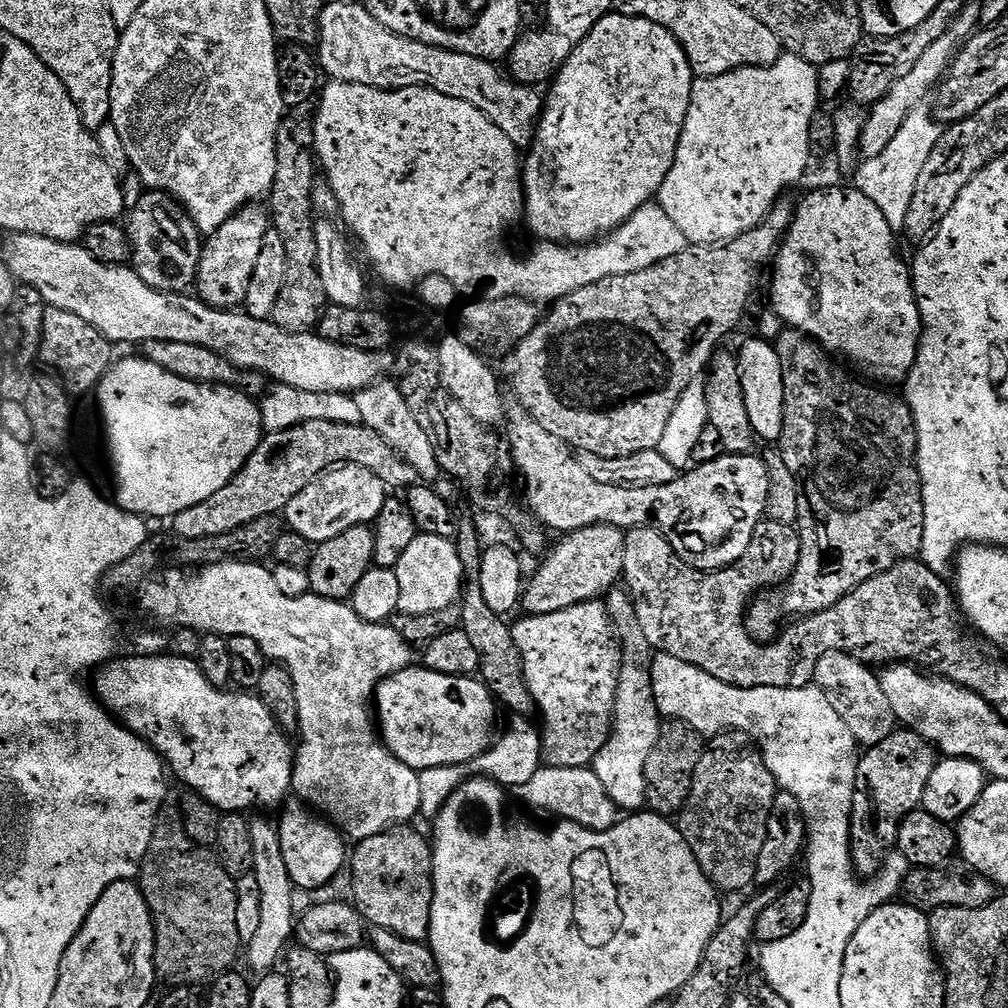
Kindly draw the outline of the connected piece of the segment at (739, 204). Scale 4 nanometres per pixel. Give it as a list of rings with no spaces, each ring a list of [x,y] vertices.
[[[782,54],[770,66],[765,68],[739,68],[721,76],[706,76],[693,79],[690,110],[686,114],[684,129],[678,142],[678,150],[674,154],[674,166],[670,166],[670,174],[666,174],[666,182],[662,182],[658,203],[666,215],[674,221],[674,226],[682,230],[689,244],[724,244],[728,240],[746,234],[754,226],[758,226],[766,218],[766,214],[776,205],[777,200],[785,195],[784,192],[791,184],[796,184],[804,176],[808,162],[813,159],[810,150],[809,131],[810,120],[814,117],[820,102],[820,76],[817,65],[806,62],[797,56]]]

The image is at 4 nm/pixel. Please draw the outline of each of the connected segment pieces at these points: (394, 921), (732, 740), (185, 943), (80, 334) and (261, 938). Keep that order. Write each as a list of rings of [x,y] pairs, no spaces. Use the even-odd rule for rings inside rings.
[[[393,826],[359,841],[350,852],[352,896],[372,928],[390,930],[407,940],[427,941],[432,909],[432,846],[416,826]]]
[[[725,730],[707,741],[694,770],[688,801],[678,814],[678,827],[698,866],[721,893],[740,892],[756,884],[758,853],[762,851],[762,842],[766,842],[766,821],[770,818],[770,806],[774,806],[777,791],[774,774],[770,774],[760,749],[749,740],[745,732]]]
[[[165,806],[160,809],[154,822],[154,834],[150,834],[150,846],[144,860],[140,863],[138,883],[150,908],[154,930],[156,931],[156,979],[161,985],[173,988],[197,986],[205,980],[229,971],[236,959],[241,959],[242,945],[238,938],[238,925],[235,923],[238,908],[236,880],[220,864],[211,847],[195,844],[186,834],[184,820],[176,806]]]
[[[45,307],[45,317],[42,319],[42,334],[39,359],[45,364],[45,369],[51,370],[58,377],[61,384],[68,389],[69,393],[91,393],[99,385],[100,380],[108,373],[108,369],[114,363],[114,345],[86,322],[86,318],[78,318],[78,314],[70,314],[70,310],[58,310],[57,308]]]
[[[253,819],[250,823],[250,846],[254,846],[250,875],[258,878],[258,890],[262,893],[262,906],[259,909],[261,916],[258,931],[254,933],[254,938],[250,938],[246,946],[246,960],[248,956],[248,964],[256,971],[256,974],[268,974],[275,969],[272,968],[275,964],[277,967],[281,963],[293,939],[298,913],[292,897],[294,885],[286,870],[286,858],[282,858],[277,825],[273,821],[271,824],[268,820]]]

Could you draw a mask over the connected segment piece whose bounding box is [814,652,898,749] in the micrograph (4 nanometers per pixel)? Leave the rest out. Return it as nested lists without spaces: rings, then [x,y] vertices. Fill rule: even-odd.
[[[841,652],[822,654],[814,670],[814,684],[822,690],[822,694],[826,694],[838,718],[846,722],[846,730],[850,730],[857,745],[865,749],[873,748],[890,733],[897,731],[898,721],[894,710],[890,710],[890,701],[886,694],[882,694],[879,675],[869,665],[855,660],[850,654]]]

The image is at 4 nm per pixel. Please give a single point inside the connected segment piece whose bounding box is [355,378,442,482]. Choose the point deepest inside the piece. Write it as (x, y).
(383, 409)

